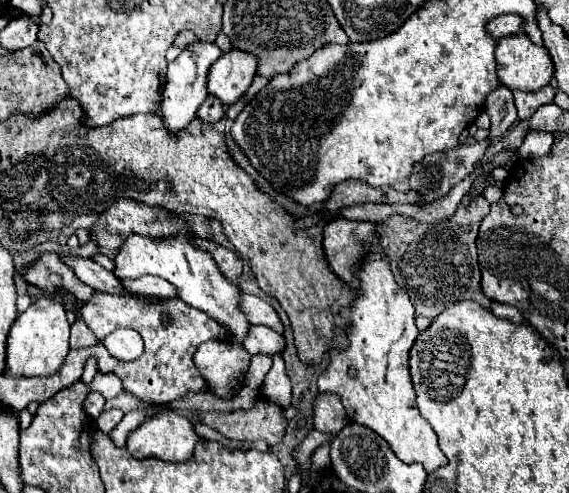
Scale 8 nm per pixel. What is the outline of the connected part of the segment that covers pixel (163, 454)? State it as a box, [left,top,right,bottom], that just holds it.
[126,410,202,462]

